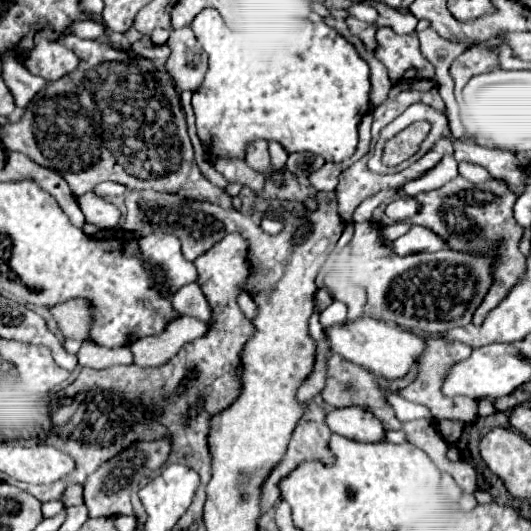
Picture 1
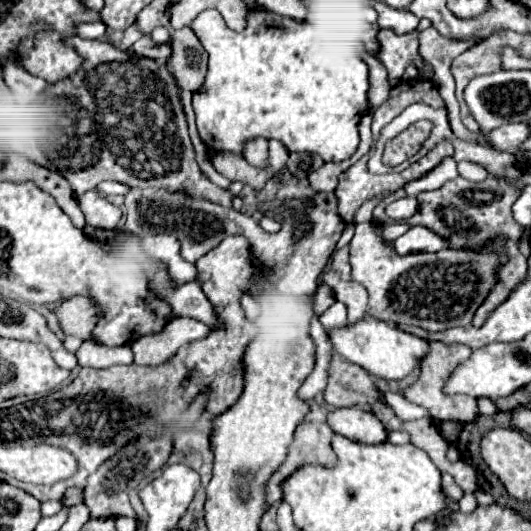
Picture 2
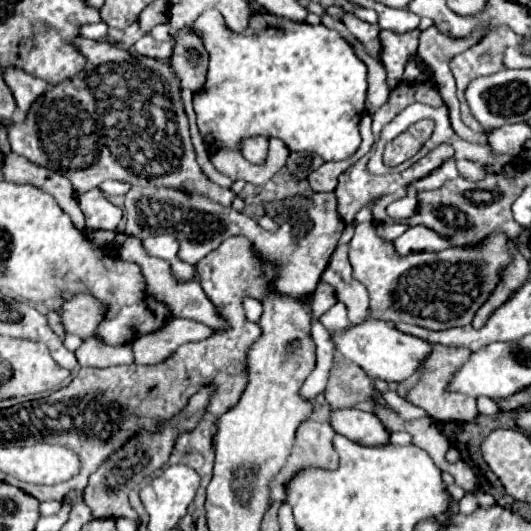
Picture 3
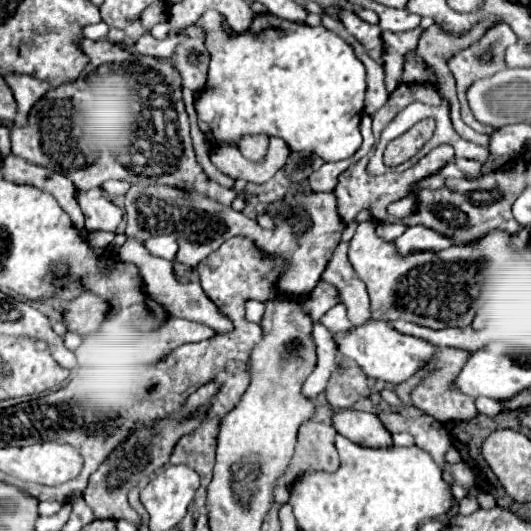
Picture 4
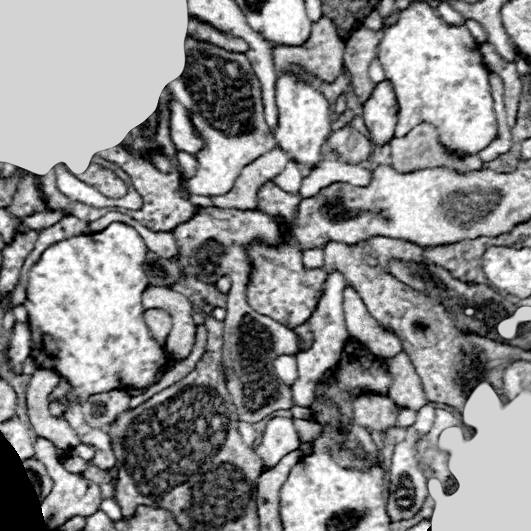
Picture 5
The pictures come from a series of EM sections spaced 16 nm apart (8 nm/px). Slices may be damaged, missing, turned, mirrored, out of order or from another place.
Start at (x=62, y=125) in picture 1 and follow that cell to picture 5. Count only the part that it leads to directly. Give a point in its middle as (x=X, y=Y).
(x=181, y=450)

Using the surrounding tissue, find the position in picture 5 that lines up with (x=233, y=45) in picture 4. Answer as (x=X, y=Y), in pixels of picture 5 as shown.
(x=73, y=378)

